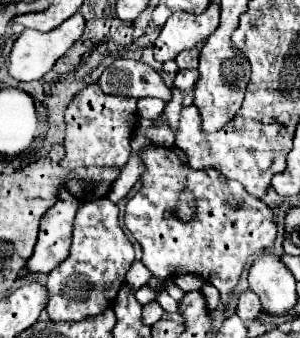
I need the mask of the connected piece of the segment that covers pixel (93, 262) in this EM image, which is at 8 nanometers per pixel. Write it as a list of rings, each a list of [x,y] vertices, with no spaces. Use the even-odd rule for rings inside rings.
[[[107,198],[81,202],[73,224],[71,254],[47,276],[49,318],[53,322],[79,322],[101,314],[115,302],[133,260],[133,244],[119,226],[119,208]]]

